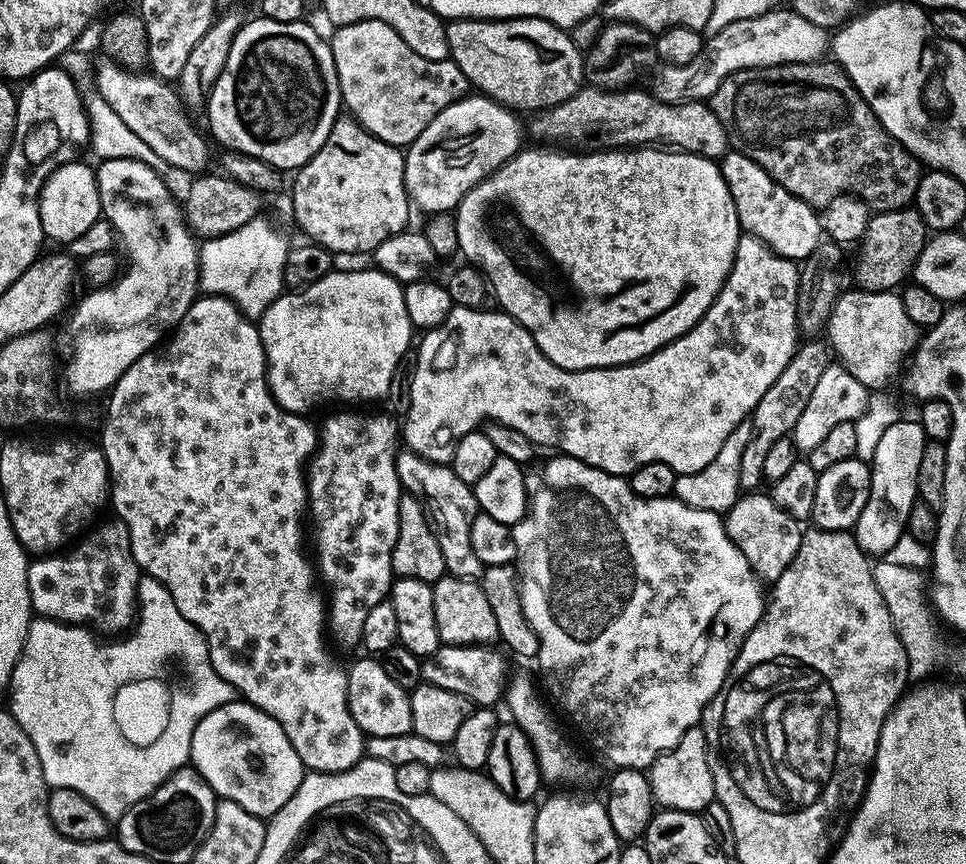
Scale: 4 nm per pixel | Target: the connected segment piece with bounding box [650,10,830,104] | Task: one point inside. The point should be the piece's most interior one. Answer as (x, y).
(774, 38)

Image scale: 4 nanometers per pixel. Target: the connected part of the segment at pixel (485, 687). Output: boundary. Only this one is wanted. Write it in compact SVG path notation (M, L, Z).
M445 644L434 654L423 657L420 665L423 683L462 694L476 706L496 706L499 700L501 703L505 699L510 675L508 676L508 664L504 661L505 653L495 652L494 649L492 646L475 644Z

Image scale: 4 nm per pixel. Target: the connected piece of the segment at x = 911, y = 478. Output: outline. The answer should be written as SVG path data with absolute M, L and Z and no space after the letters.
M896 418L886 426L878 442L878 450L874 450L870 461L872 481L869 497L854 527L858 546L869 557L883 557L894 546L894 542L898 542L898 538L905 535L910 510L918 501L918 466L922 463L925 443L926 437L919 419Z

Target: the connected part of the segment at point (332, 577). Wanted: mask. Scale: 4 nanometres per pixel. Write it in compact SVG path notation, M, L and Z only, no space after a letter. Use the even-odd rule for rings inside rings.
M340 410L344 412L336 412L333 416L328 416L324 420L324 425L318 428L318 449L312 458L308 471L306 483L308 486L308 508L310 509L310 518L316 522L316 550L320 554L320 564L318 560L319 573L328 579L329 584L336 588L332 592L332 600L330 596L330 628L337 632L342 639L348 644L354 646L360 644L360 635L362 634L362 622L366 622L366 614L370 614L370 610L374 606L378 606L378 602L389 599L394 573L392 571L392 555L394 554L394 542L398 542L398 502L402 495L400 487L400 479L396 473L396 454L398 451L398 424L391 415L384 416L367 416L364 412L352 412L356 410Z

